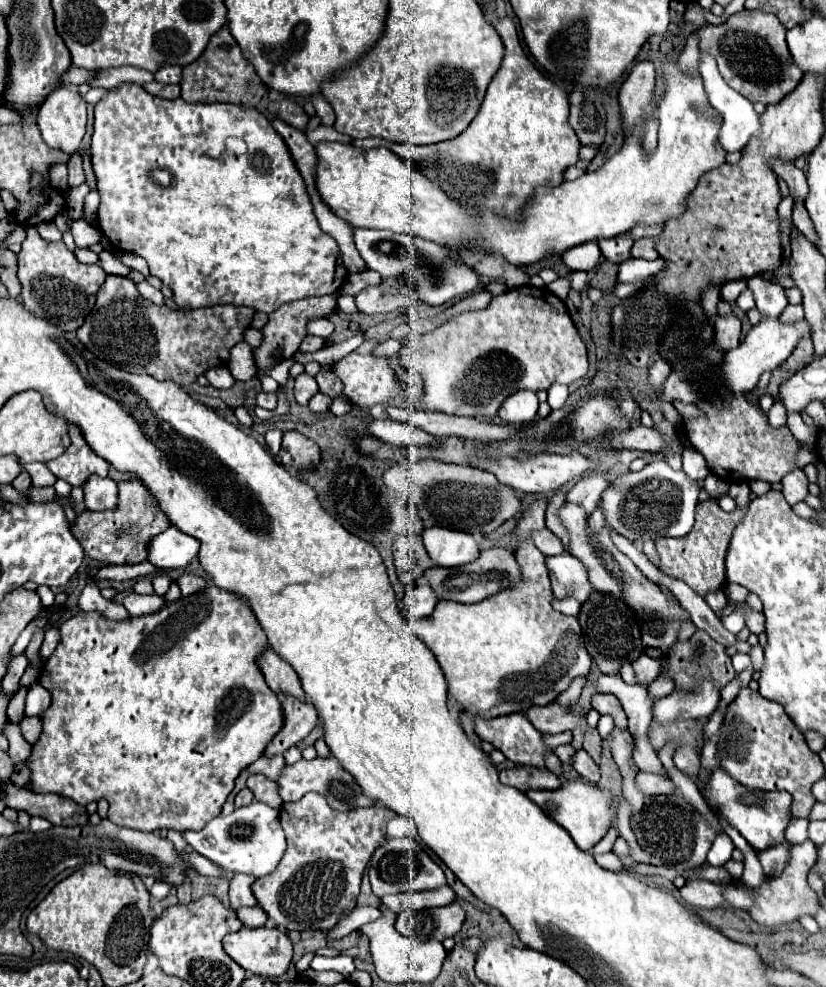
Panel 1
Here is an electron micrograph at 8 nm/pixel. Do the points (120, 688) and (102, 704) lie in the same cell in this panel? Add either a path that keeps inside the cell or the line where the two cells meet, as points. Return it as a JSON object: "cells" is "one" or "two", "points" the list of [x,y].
{"cells":"one","points":[[110,695]]}

